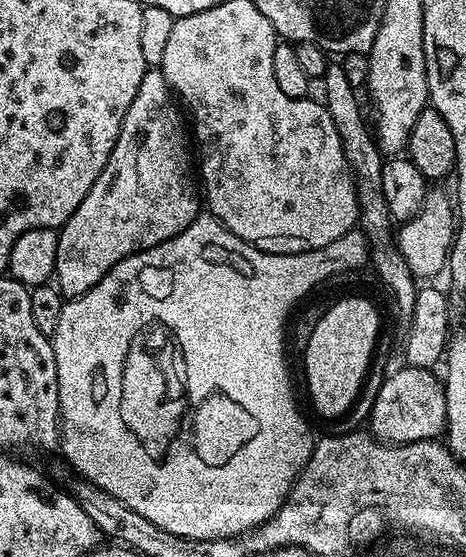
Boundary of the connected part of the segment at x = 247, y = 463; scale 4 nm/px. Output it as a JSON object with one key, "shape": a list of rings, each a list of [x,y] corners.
{"shape":[[[201,215],[195,217],[190,223],[190,227],[186,227],[186,231],[182,231],[178,235],[174,235],[174,239],[166,239],[166,243],[158,243],[154,247],[150,247],[141,253],[131,253],[126,259],[122,259],[116,266],[110,267],[110,271],[106,271],[106,275],[102,275],[102,279],[98,279],[98,283],[94,287],[90,287],[90,291],[86,291],[81,297],[74,297],[65,300],[62,307],[62,316],[58,318],[58,331],[54,331],[54,335],[50,339],[54,347],[54,359],[60,366],[60,444],[61,450],[68,452],[68,457],[72,461],[76,461],[76,469],[83,480],[88,481],[91,485],[96,485],[102,491],[106,491],[110,495],[114,495],[114,499],[118,499],[122,503],[126,503],[126,507],[130,507],[130,511],[138,511],[138,515],[150,519],[150,523],[154,523],[154,527],[162,527],[162,531],[171,531],[174,535],[182,535],[186,539],[226,539],[227,537],[236,537],[240,533],[250,531],[254,527],[258,527],[262,523],[266,523],[275,513],[282,507],[282,503],[287,499],[288,492],[292,490],[292,484],[296,482],[304,464],[308,462],[308,454],[310,452],[310,440],[308,441],[308,425],[304,421],[300,421],[300,409],[296,405],[292,405],[292,381],[288,378],[288,365],[284,362],[284,324],[288,321],[288,312],[311,291],[315,285],[323,283],[327,277],[332,277],[335,273],[340,273],[343,269],[356,269],[360,264],[367,262],[370,257],[370,246],[368,238],[364,236],[359,228],[354,228],[348,232],[342,239],[334,239],[334,243],[326,243],[326,247],[318,247],[311,249],[305,253],[267,253],[262,251],[256,245],[251,245],[249,241],[238,239],[238,235],[234,235],[223,223],[216,217],[211,215]]]}

